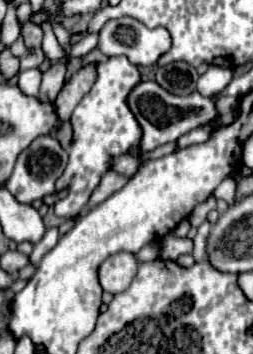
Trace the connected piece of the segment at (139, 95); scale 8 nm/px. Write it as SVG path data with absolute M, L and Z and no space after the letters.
M141 82L131 92L129 104L131 104L131 110L135 112L135 118L139 120L143 128L141 150L155 150L161 144L175 142L181 134L217 118L215 104L209 98L203 98L199 92L193 92L189 96L175 96L171 92L163 92L163 88L159 88L159 84L155 82Z

